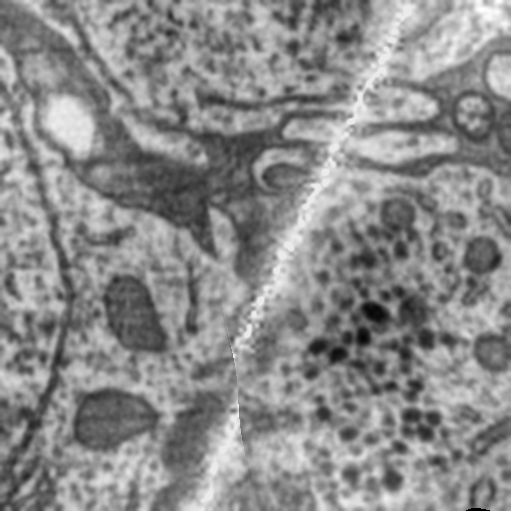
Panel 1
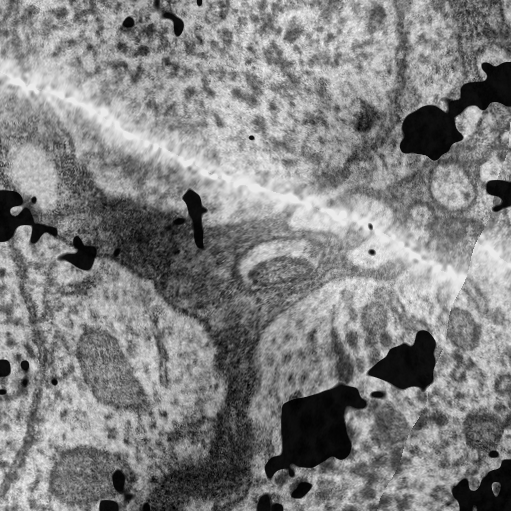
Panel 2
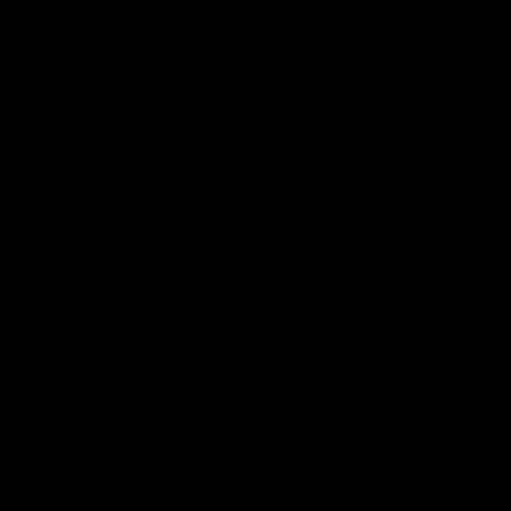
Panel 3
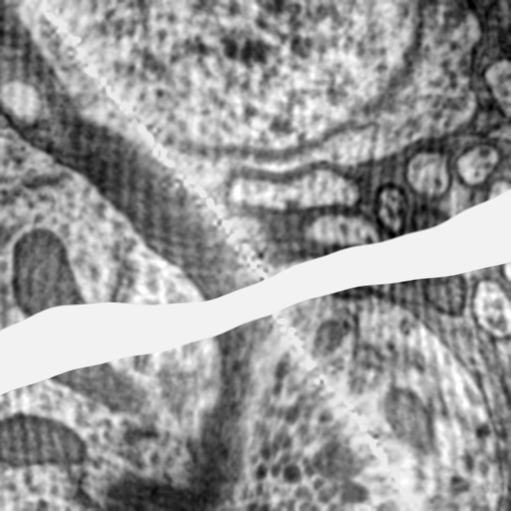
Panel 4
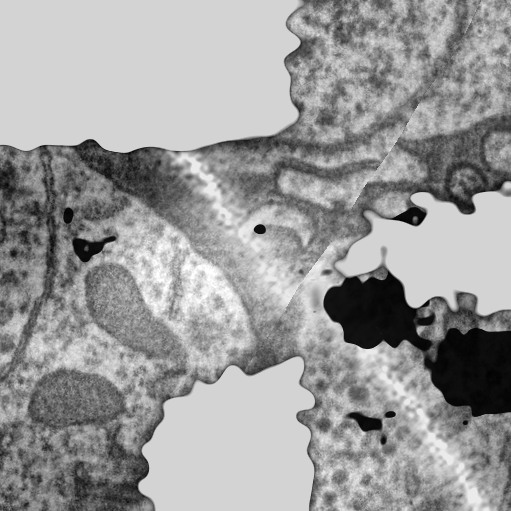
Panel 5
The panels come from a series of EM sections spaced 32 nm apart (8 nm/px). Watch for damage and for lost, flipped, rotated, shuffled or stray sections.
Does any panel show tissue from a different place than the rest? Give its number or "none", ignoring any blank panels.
none

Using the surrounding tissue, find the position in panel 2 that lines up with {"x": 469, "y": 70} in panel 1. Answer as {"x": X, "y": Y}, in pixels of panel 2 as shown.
{"x": 418, "y": 181}

